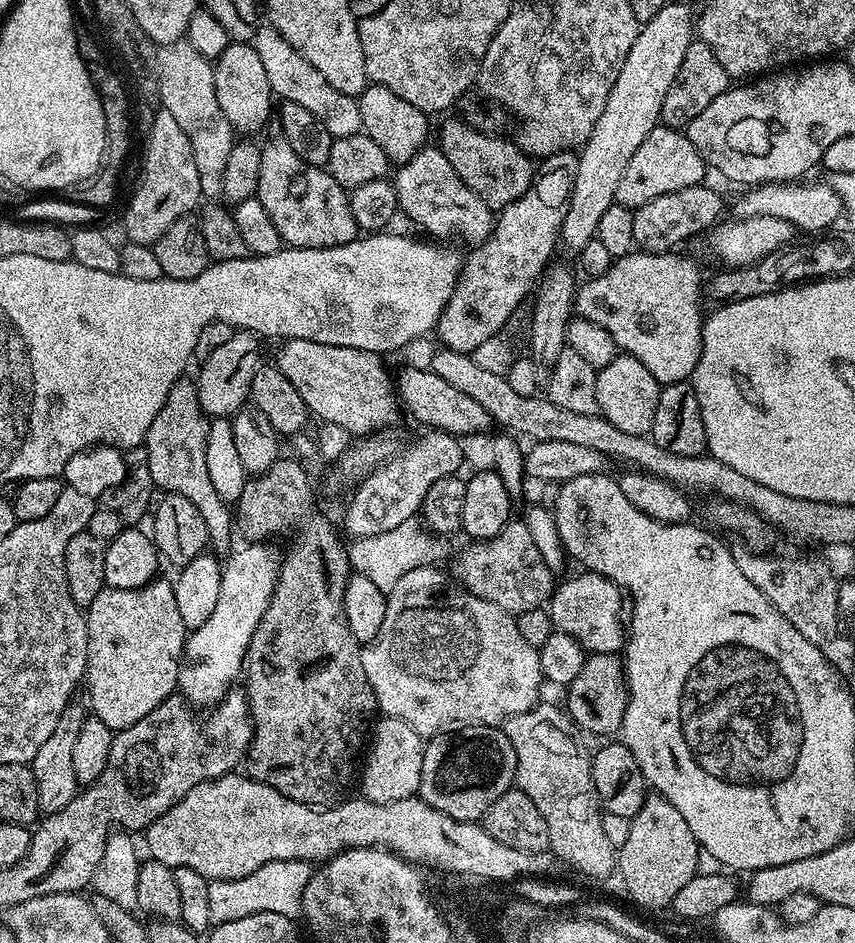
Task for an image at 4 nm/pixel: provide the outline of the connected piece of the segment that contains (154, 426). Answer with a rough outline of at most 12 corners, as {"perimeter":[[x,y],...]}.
{"perimeter":[[195,379],[170,386],[142,450],[153,485],[182,494],[217,553],[234,512],[206,470],[209,417]]}

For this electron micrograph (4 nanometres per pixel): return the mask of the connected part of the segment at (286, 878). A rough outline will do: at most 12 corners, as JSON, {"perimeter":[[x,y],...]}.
{"perimeter":[[307,859],[211,881],[212,924],[304,911]]}

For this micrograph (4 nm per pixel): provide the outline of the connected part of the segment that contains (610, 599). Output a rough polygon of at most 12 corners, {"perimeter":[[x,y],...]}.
{"perimeter":[[597,572],[557,583],[553,629],[585,653],[619,653],[622,589]]}

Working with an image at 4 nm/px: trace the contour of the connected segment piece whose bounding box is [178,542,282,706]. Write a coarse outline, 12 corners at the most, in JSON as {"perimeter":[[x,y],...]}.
{"perimeter":[[281,553],[223,561],[214,614],[184,642],[178,692],[215,706],[245,667]]}

